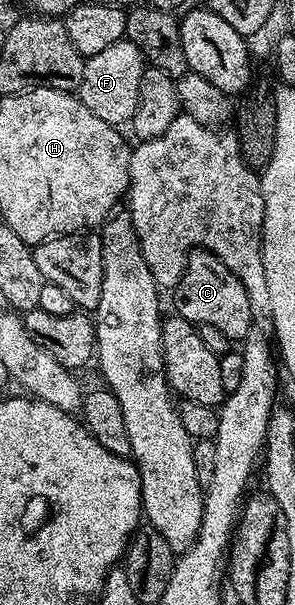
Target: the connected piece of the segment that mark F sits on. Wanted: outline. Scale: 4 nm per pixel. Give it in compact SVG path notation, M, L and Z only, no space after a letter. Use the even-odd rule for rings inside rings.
M127 37L119 39L114 45L106 45L106 49L85 58L84 68L80 70L78 97L94 117L102 117L102 121L113 125L127 124L136 108L145 70L144 54Z

